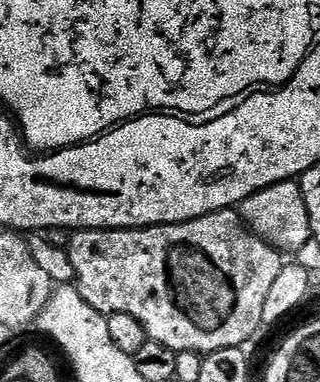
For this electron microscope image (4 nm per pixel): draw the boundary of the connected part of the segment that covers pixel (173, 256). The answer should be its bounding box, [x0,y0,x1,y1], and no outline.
[67,209,283,356]

